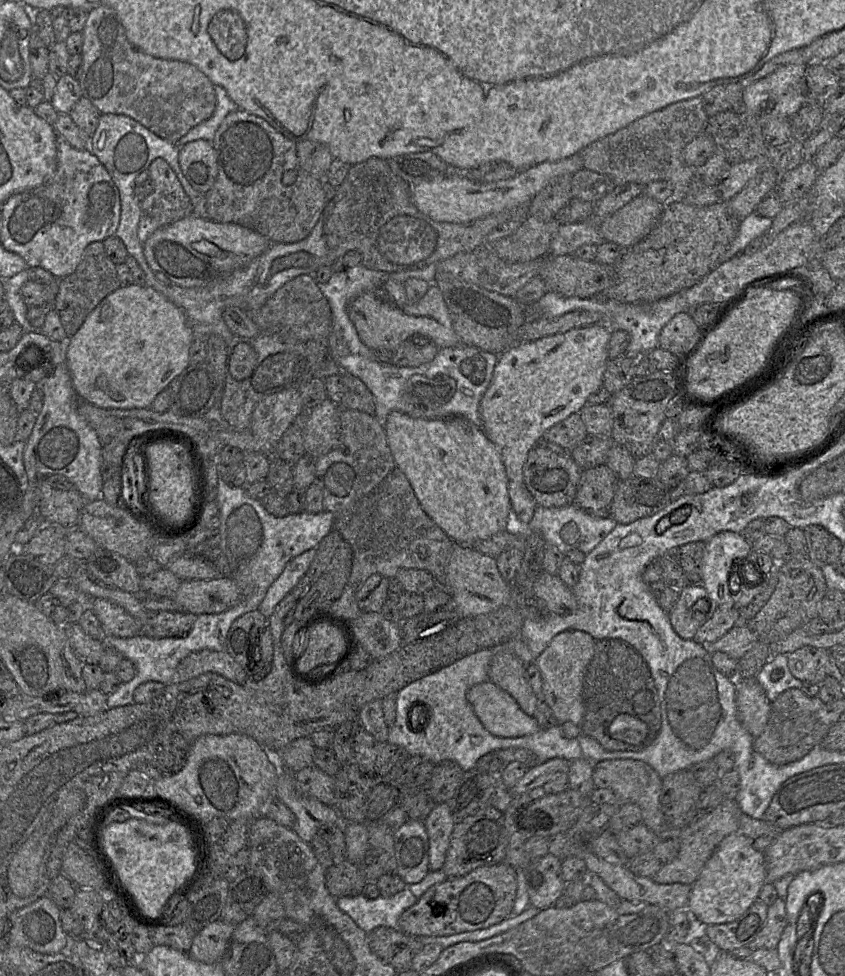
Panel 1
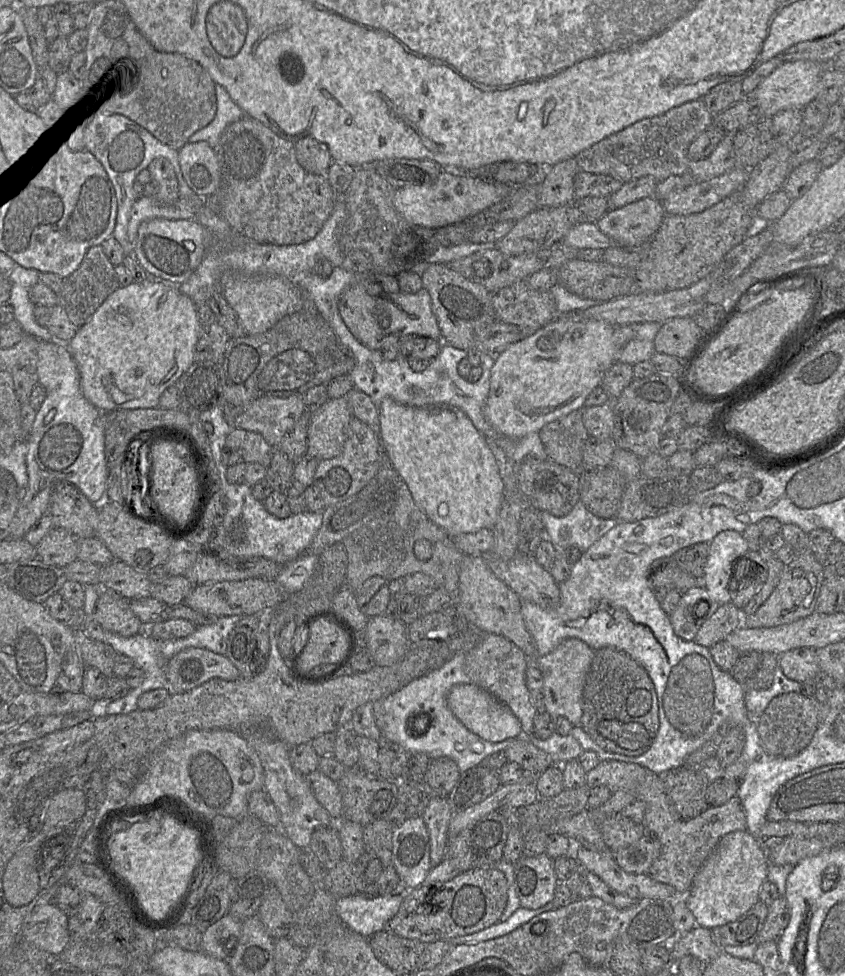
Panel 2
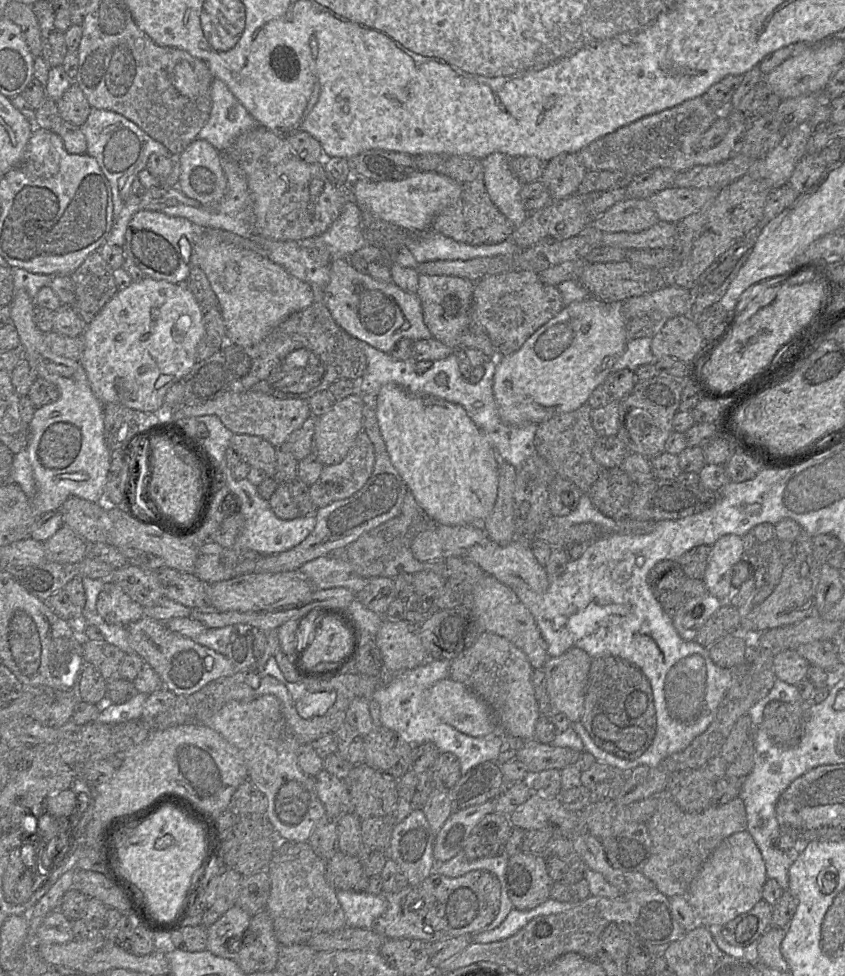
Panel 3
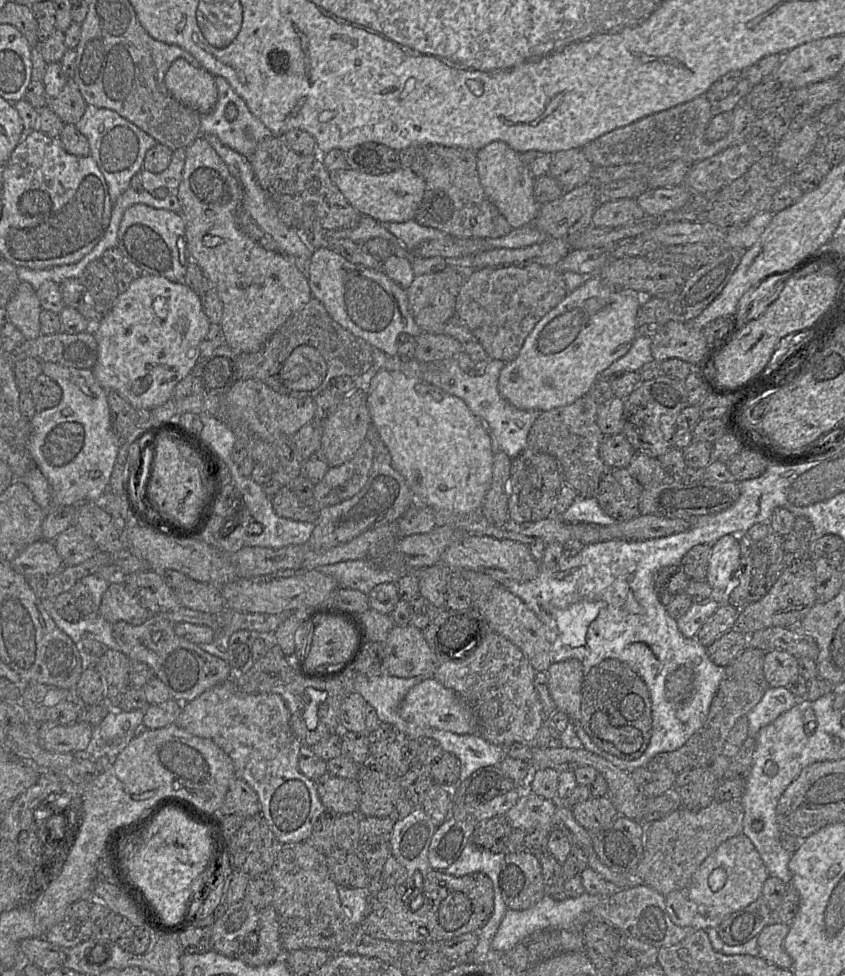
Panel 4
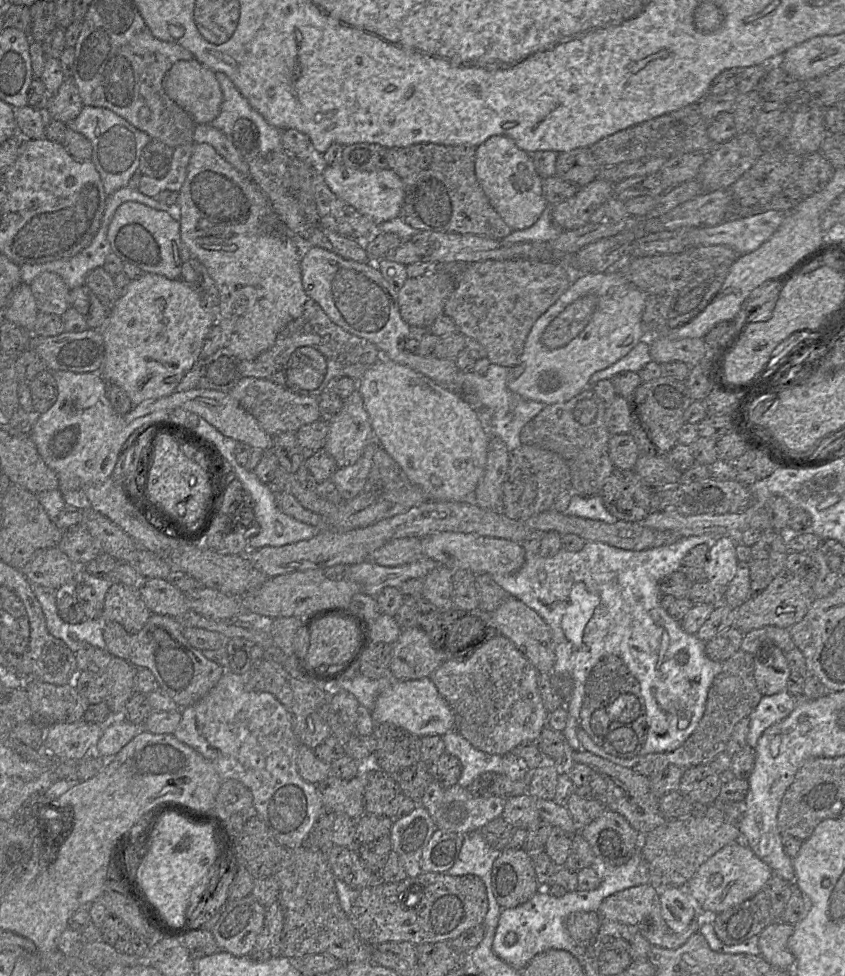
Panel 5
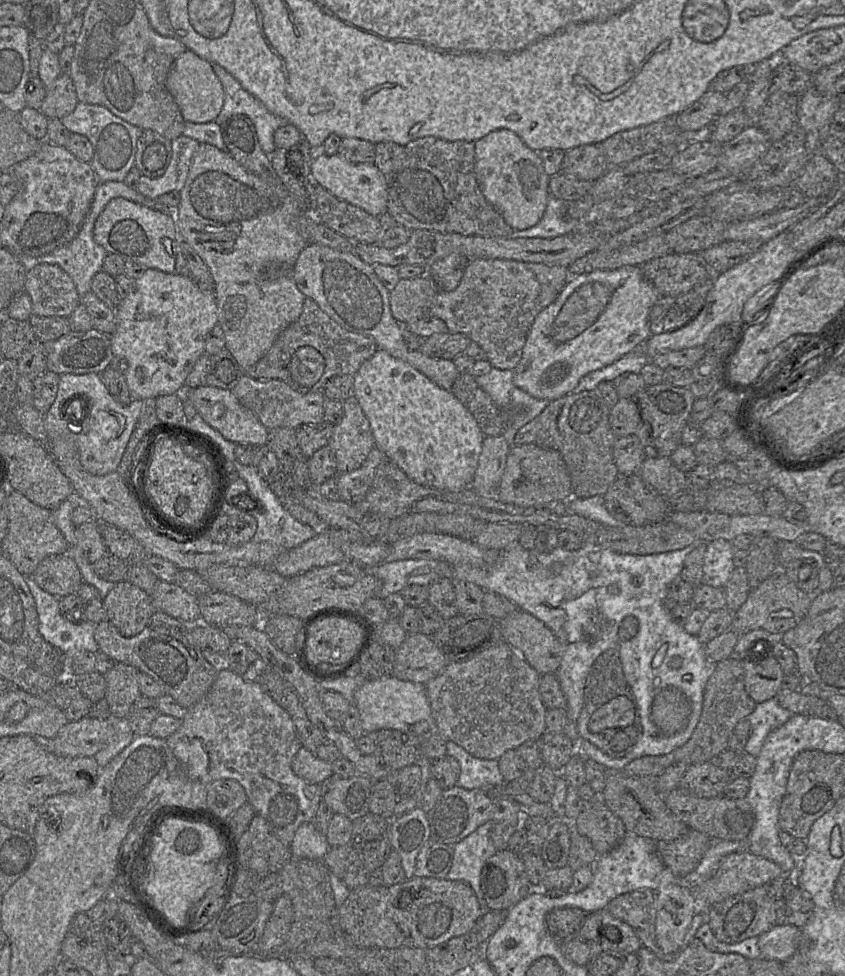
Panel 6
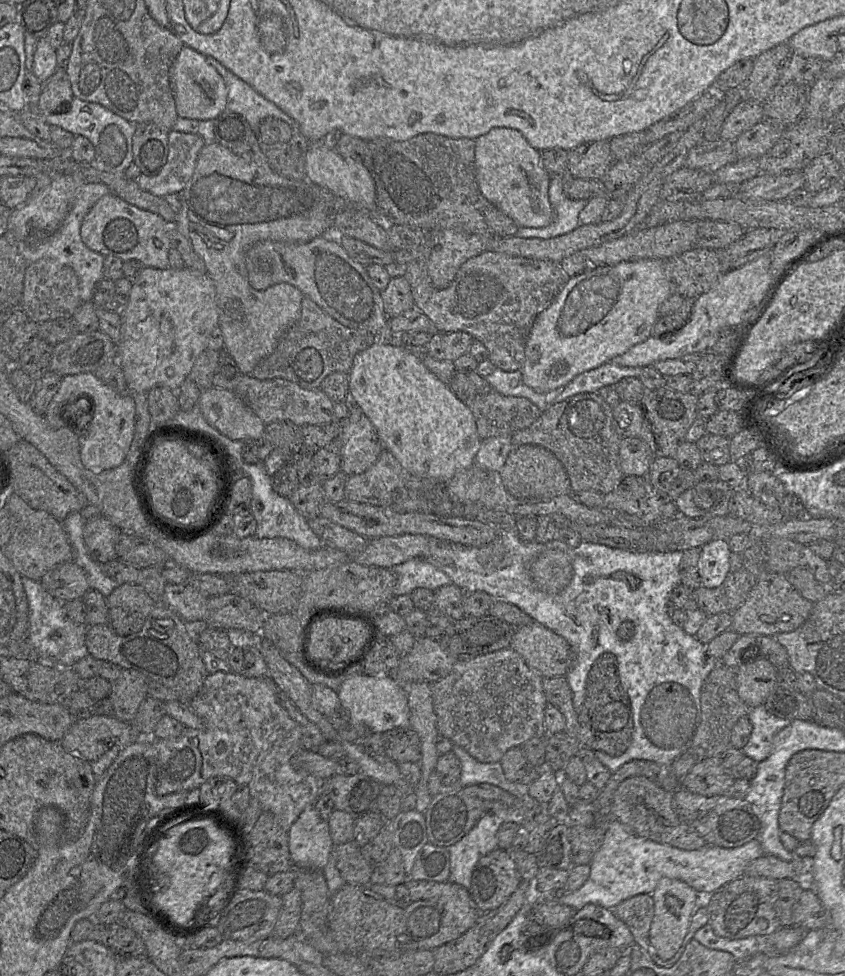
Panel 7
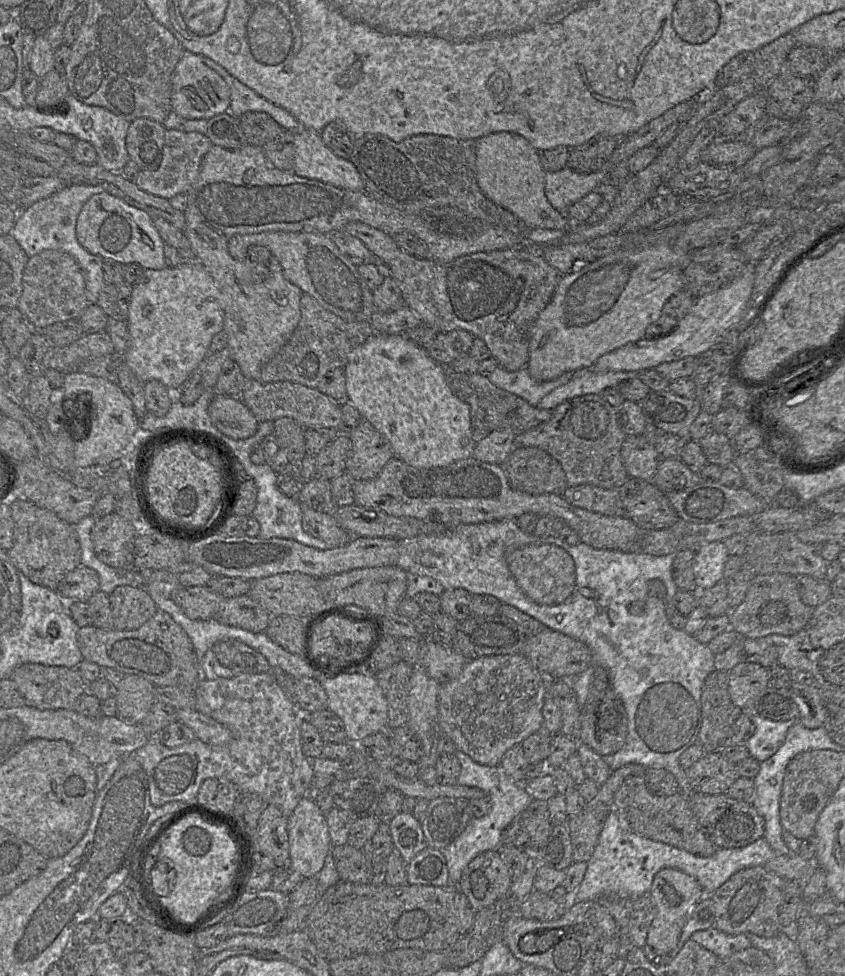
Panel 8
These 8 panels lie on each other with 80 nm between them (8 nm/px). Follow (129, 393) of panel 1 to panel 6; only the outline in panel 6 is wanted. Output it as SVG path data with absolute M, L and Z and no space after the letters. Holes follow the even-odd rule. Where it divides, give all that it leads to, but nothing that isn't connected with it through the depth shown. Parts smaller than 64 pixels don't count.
M148 268L144 274L133 281L128 295L120 301L115 310L115 331L110 336L111 347L114 358L123 358L126 361L127 369L124 372L126 383L129 387L132 399L143 401L154 401L159 396L180 394L185 387L185 382L199 357L205 353L205 342L207 335L218 324L218 307L216 304L215 292L202 291L193 281L191 276L183 276L177 273L165 273L157 269Z

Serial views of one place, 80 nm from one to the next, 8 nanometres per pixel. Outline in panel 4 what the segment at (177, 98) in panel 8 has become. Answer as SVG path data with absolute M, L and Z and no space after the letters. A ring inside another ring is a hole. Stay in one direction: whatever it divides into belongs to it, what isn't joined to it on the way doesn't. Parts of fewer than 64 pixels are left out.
M176 59L171 64L164 83L176 100L201 115L209 114L216 105L218 89L214 75L203 67L192 66L185 59Z

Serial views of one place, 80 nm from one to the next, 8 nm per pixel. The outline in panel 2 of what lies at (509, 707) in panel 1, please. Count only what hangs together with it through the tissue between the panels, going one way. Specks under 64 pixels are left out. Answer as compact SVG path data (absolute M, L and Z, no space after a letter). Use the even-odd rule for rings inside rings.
M474 683L454 685L447 696L447 704L461 723L474 734L490 742L501 742L522 735L521 724L511 709L487 690Z

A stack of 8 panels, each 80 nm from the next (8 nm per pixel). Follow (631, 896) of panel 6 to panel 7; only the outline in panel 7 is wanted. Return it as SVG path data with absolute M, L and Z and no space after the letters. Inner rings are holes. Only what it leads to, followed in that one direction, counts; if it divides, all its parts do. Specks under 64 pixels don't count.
M652 894L632 896L613 908L614 914L630 929L635 944L646 951L655 951L650 943L650 928L654 917Z

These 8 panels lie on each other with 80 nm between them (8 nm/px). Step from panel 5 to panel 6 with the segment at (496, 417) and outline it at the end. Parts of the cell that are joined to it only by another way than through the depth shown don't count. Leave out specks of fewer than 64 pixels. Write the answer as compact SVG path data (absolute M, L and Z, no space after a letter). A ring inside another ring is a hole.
M492 367L485 375L475 377L477 384L491 397L500 409L511 414L511 420L502 433L510 446L514 445L517 431L538 416L550 400L537 399L517 387L514 382L514 371Z

